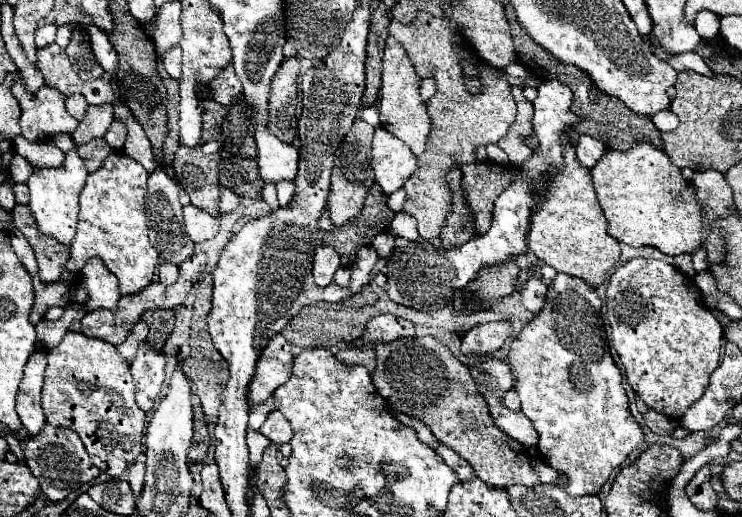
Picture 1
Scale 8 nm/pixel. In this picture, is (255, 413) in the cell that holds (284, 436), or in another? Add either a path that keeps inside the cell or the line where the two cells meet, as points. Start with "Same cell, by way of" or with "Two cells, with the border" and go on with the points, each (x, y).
Two cells, with the border (259, 429), (262, 427), (262, 424), (266, 421), (266, 418), (268, 418), (268, 416), (272, 412), (278, 410)

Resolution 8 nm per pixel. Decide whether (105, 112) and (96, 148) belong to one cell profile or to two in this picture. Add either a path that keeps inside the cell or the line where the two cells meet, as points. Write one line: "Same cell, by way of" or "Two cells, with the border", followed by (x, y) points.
Two cells, with the border (77, 147), (82, 146), (82, 144), (85, 144), (86, 142), (89, 142), (90, 140), (92, 140), (92, 138), (104, 137)

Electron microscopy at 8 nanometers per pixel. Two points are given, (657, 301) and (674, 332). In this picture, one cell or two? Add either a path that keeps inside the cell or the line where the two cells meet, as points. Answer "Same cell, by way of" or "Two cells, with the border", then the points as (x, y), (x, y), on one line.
Same cell, by way of (670, 314), (673, 325)

